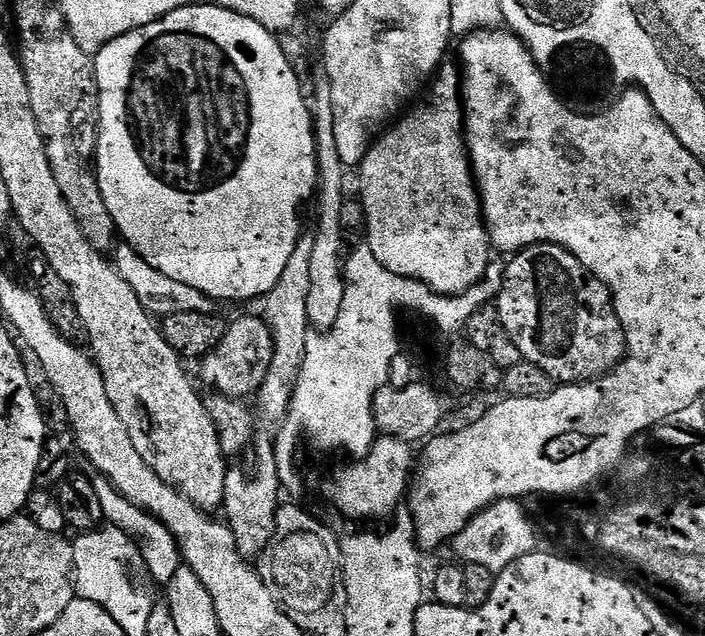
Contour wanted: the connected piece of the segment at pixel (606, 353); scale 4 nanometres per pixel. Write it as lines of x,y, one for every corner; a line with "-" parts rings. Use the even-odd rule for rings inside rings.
535,244
515,253
507,261
507,279
494,307
523,359
541,367
557,385
584,384
607,376
619,369
628,355
627,336
619,320
617,301
610,290
593,272
586,270
574,254
557,244

